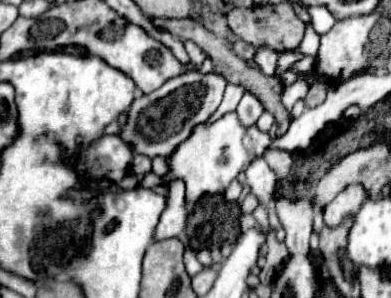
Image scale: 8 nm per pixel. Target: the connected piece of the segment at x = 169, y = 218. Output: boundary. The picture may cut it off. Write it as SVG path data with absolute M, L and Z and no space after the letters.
M153 171L143 179L143 187L167 187L167 205L161 213L155 239L171 239L179 237L185 231L185 219L187 219L187 201L185 201L185 181L183 179L171 179L165 181L163 177L157 177Z

